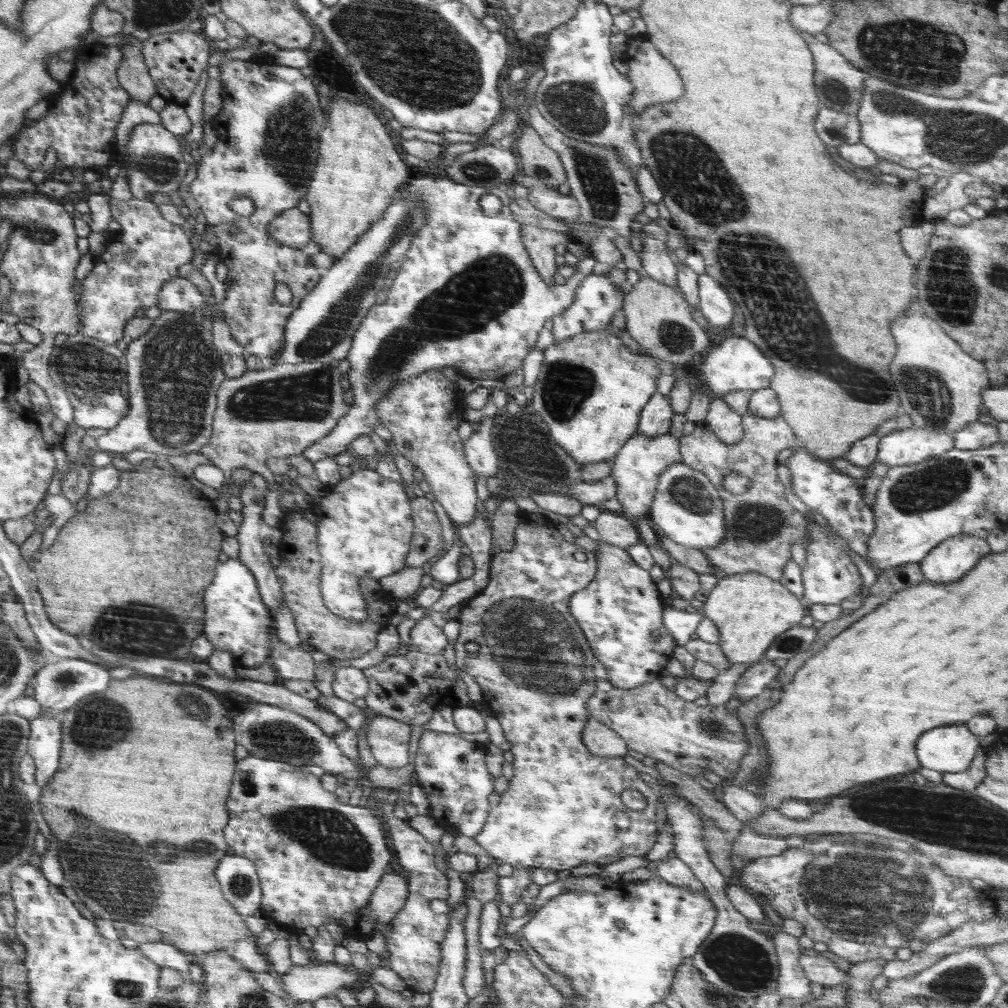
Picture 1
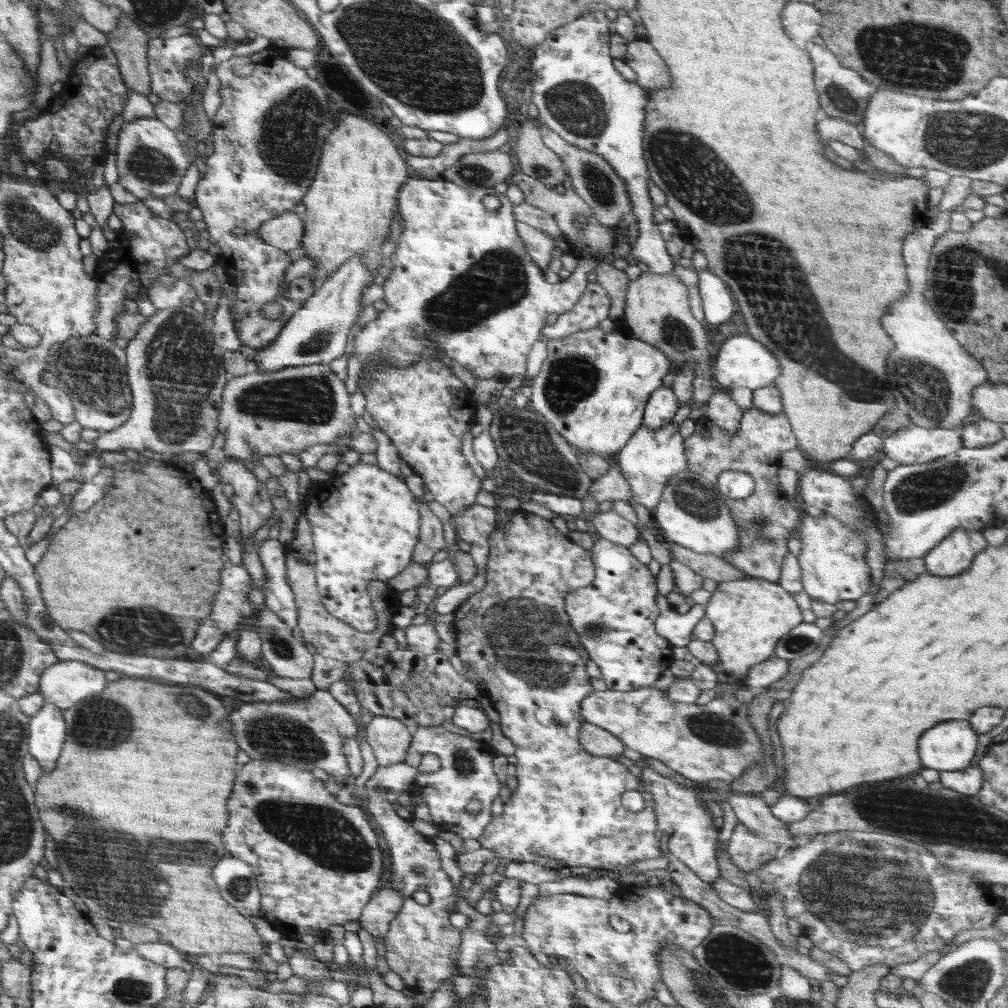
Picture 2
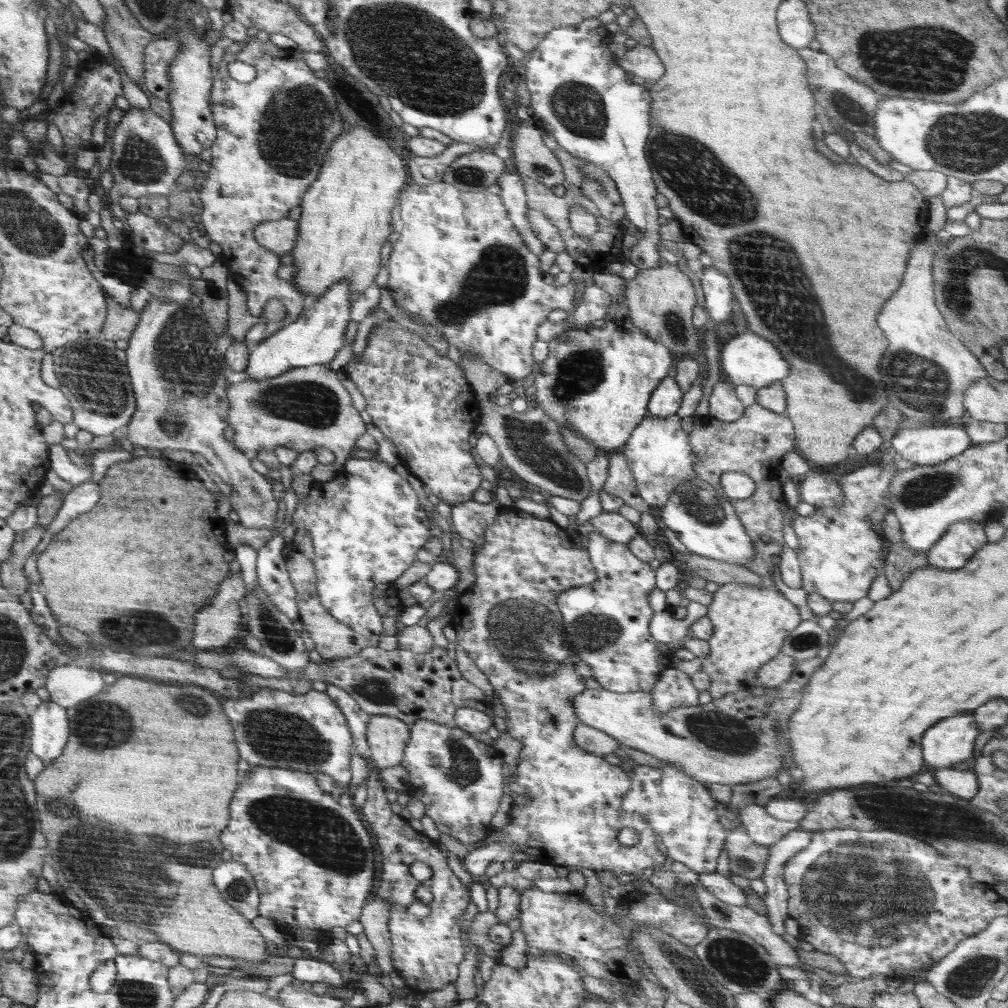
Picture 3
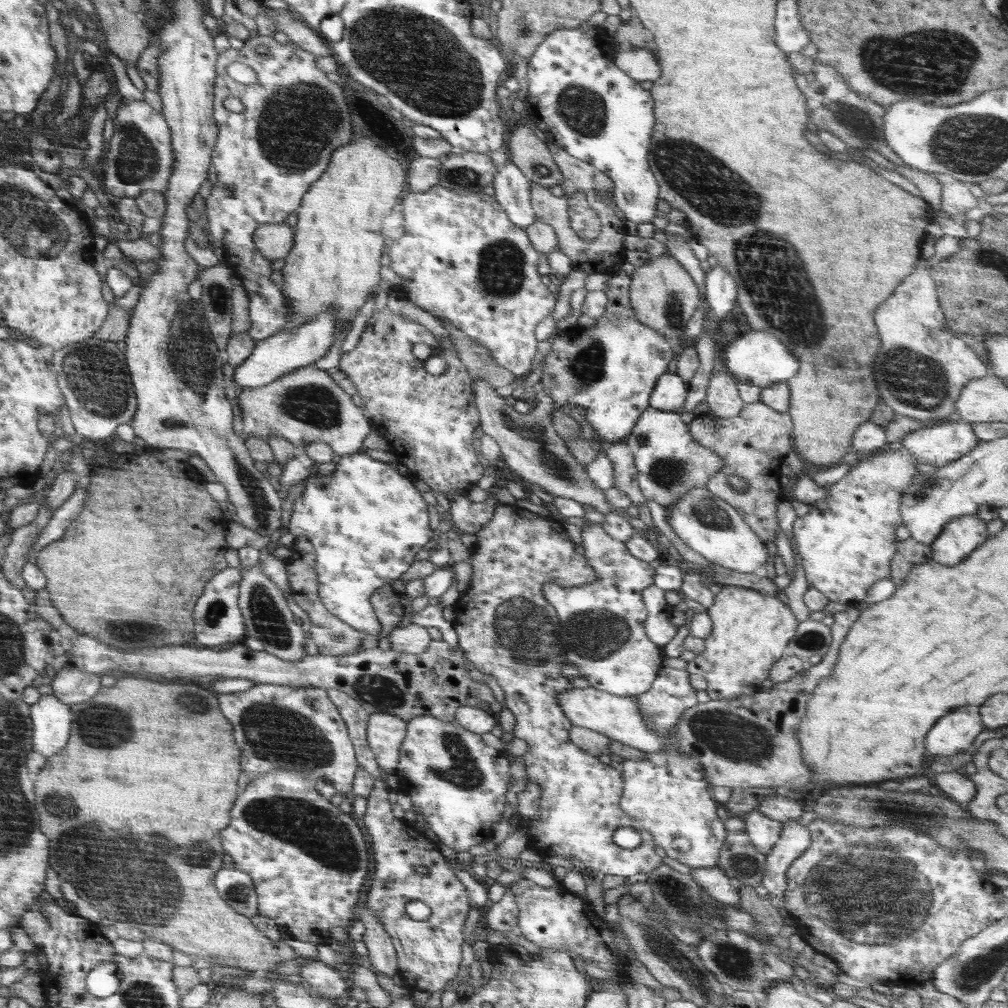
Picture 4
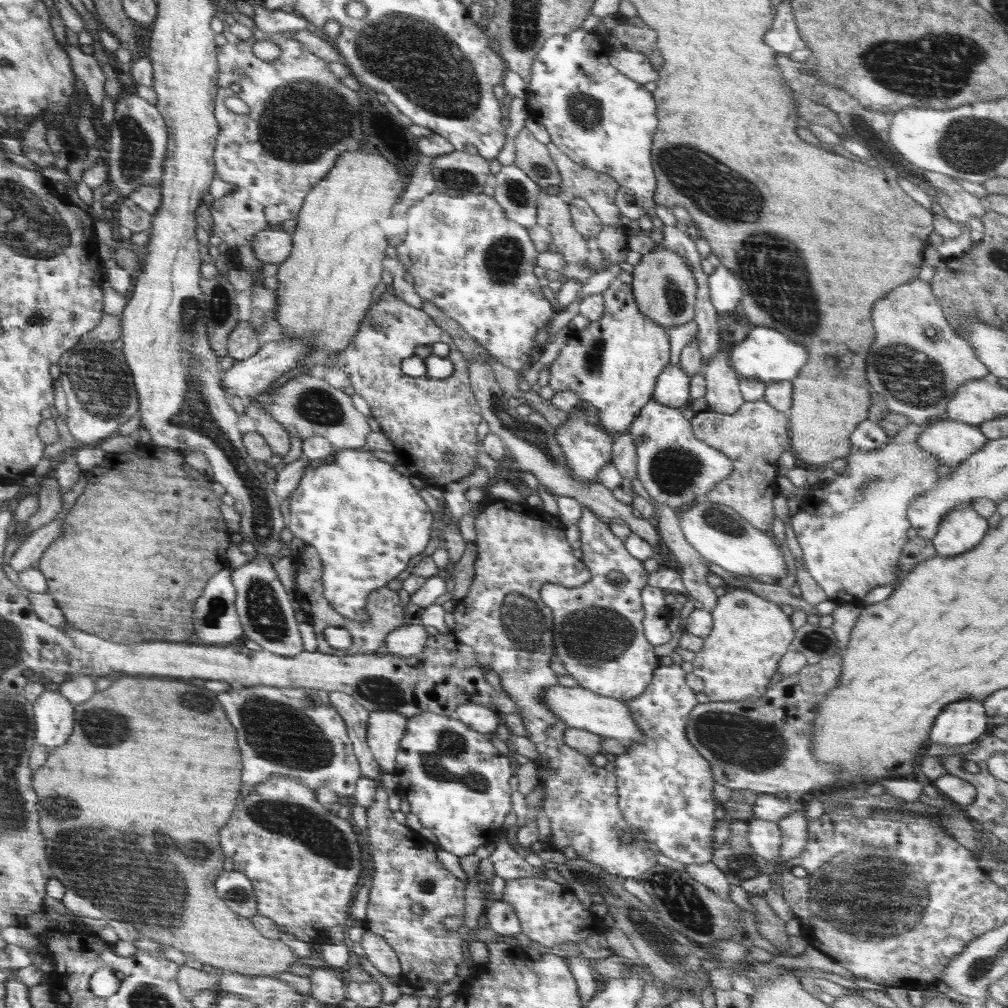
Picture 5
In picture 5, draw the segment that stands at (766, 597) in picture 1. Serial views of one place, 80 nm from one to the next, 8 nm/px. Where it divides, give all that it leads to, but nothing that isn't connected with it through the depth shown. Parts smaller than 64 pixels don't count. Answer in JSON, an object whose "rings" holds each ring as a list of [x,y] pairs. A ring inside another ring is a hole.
{"rings":[[[727,588],[726,594],[718,598],[718,604],[710,611],[713,618],[711,633],[704,639],[703,647],[695,653],[691,662],[693,673],[703,680],[703,693],[709,702],[740,701],[760,698],[770,685],[771,677],[776,674],[778,663],[789,651],[794,640],[795,630],[790,616],[786,615],[779,604],[766,600],[748,589]]]}

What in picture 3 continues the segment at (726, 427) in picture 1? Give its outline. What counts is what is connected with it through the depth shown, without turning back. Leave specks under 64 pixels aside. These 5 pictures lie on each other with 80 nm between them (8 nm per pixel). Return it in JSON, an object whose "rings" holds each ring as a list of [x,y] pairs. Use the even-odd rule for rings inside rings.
{"rings":[[[721,379],[713,387],[709,398],[709,414],[724,423],[738,420],[745,411],[745,406],[736,396],[733,383]]]}

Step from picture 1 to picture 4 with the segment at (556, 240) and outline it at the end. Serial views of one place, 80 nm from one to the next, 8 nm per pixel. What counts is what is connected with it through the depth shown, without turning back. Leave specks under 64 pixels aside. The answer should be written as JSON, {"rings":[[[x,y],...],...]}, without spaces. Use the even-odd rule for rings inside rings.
{"rings":[[[514,164],[499,167],[492,182],[494,197],[515,225],[526,229],[534,224],[535,212],[531,205],[531,180]]]}

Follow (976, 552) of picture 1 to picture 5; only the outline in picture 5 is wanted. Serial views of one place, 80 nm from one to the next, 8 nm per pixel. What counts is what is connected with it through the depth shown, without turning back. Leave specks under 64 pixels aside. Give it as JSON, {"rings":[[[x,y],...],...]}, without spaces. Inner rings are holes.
{"rings":[[[958,506],[942,518],[940,528],[931,541],[938,555],[950,558],[979,545],[988,531],[987,520],[974,512],[972,507]]]}

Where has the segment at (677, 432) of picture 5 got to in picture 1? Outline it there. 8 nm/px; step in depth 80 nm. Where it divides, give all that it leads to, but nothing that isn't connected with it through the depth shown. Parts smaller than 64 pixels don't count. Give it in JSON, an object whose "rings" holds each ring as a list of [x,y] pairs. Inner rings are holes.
{"rings":[[[669,432],[654,438],[634,433],[634,436],[626,441],[624,447],[610,463],[611,476],[616,484],[615,498],[623,507],[621,514],[629,521],[648,516],[656,487],[658,487],[658,477],[668,467],[680,462],[682,460],[679,452],[679,440]]]}

